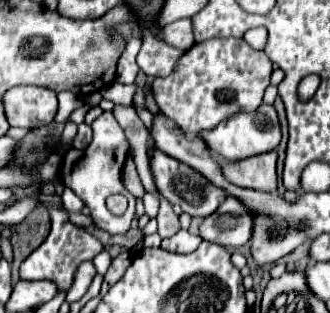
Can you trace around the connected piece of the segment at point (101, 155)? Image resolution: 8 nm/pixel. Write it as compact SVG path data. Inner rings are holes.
M103 112L91 126L93 126L91 144L83 151L71 149L64 156L60 170L61 180L63 180L63 184L67 188L71 188L89 206L95 226L103 228L109 234L125 234L129 230L129 226L131 226L133 216L135 216L135 198L125 190L125 186L121 182L121 172L123 172L123 166L125 166L129 142L127 142L125 132L121 130L121 126L117 124L117 120L115 120L115 116L111 112ZM109 194L123 194L123 196L129 198L129 208L125 210L125 214L113 216L107 210L105 198Z

